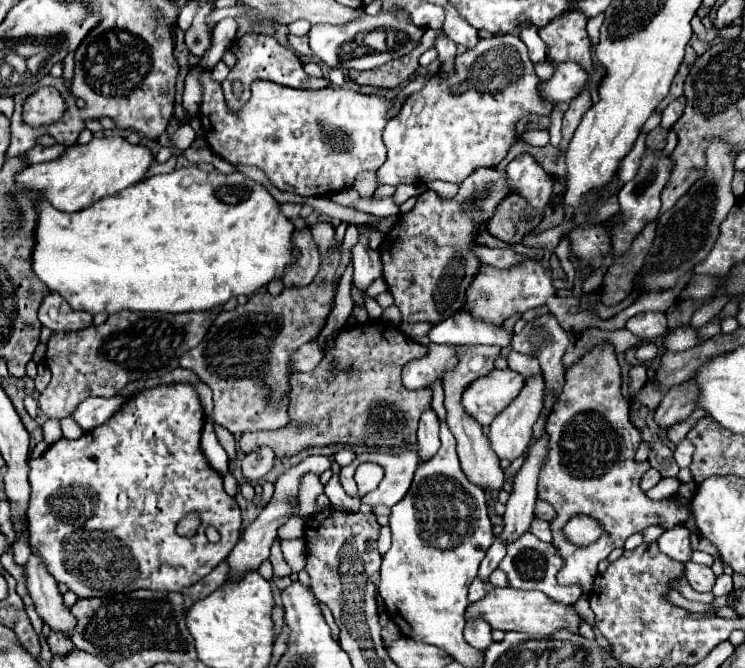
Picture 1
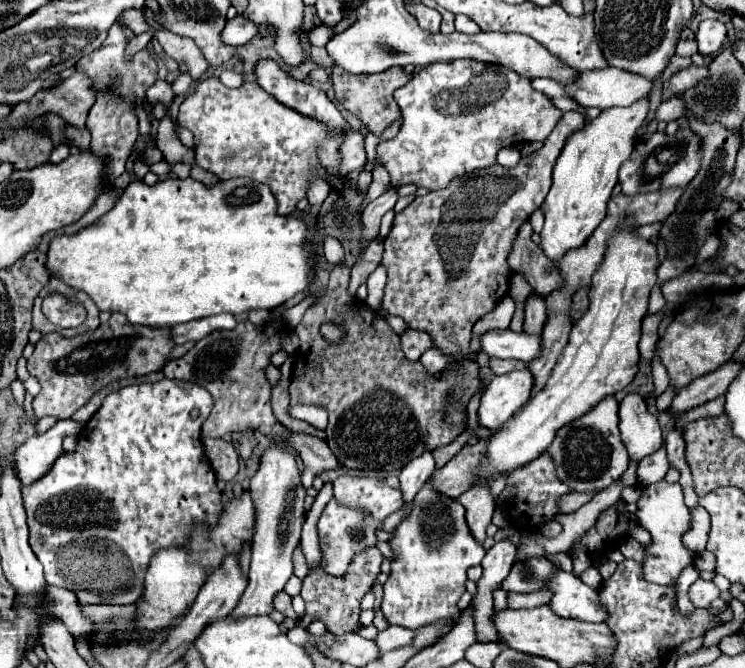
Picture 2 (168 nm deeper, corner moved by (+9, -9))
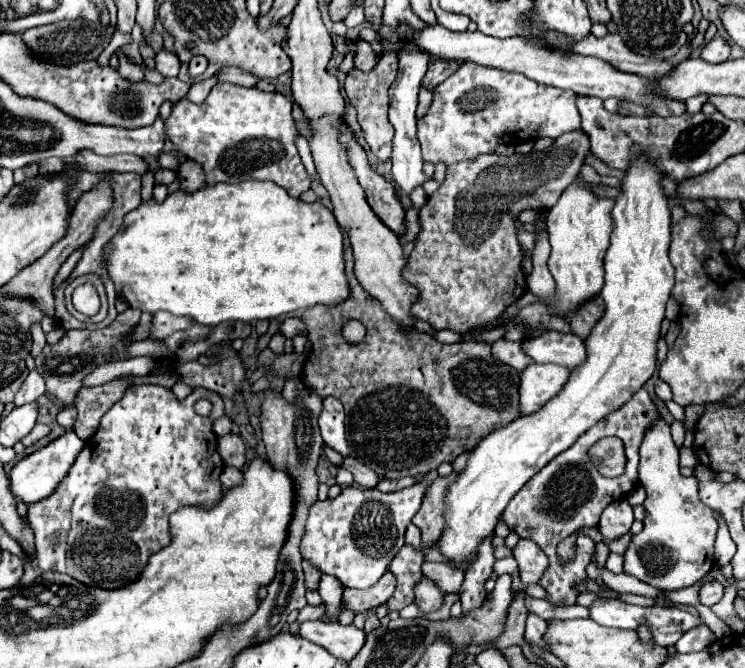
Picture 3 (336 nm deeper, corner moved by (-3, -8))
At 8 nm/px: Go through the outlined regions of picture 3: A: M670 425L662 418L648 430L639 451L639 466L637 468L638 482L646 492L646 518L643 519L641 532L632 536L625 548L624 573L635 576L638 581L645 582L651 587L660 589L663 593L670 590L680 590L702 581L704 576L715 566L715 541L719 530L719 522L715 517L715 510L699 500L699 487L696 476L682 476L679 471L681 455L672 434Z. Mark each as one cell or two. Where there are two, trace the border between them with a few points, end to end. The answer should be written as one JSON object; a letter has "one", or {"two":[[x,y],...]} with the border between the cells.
{"A":"one"}

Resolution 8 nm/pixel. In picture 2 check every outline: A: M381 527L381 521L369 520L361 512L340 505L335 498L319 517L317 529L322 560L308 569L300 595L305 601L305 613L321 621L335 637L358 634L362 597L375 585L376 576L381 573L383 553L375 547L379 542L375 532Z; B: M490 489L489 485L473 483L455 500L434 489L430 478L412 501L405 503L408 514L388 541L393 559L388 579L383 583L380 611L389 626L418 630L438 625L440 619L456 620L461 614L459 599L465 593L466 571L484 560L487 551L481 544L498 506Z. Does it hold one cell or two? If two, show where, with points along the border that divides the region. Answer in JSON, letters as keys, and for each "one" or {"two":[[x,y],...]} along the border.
{"A":{"two":[[374,546],[357,552],[340,575],[327,572],[322,559]]},"B":{"two":[[457,499],[464,507],[465,521],[472,536],[480,544]]}}

